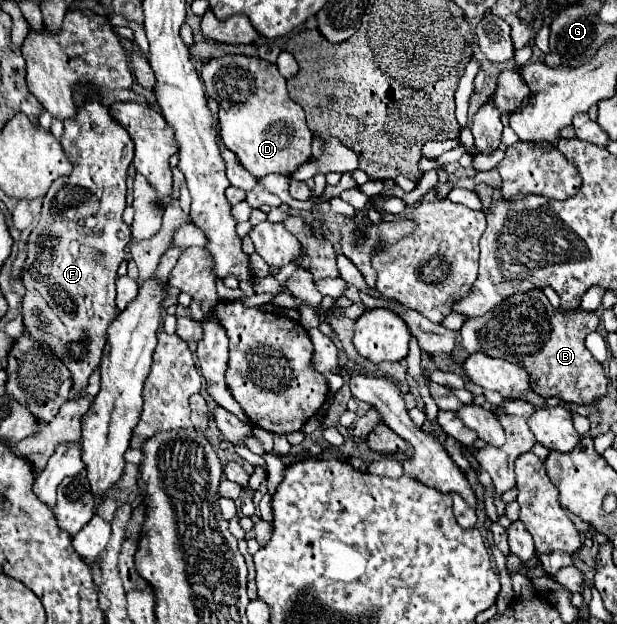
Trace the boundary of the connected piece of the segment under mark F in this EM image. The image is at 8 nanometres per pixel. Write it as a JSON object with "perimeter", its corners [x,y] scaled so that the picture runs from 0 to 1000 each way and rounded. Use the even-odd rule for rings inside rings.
{"perimeter":[[[152,154],[126,176],[123,192],[104,196],[100,237],[120,272],[113,282],[84,292],[78,311],[71,314],[62,362],[45,378],[45,410],[36,436],[42,471],[36,490],[42,532],[55,545],[68,545],[81,558],[81,564],[104,580],[104,587],[117,599],[120,638],[126,641],[136,635],[146,599],[165,577],[175,526],[188,510],[185,452],[191,446],[191,426],[201,417],[201,397],[214,385],[211,362],[198,353],[198,340],[204,330],[204,279],[217,253],[217,231],[207,212],[182,192],[175,176]],[[146,317],[156,317],[156,327],[130,333],[130,327],[136,321],[143,324]]]}

